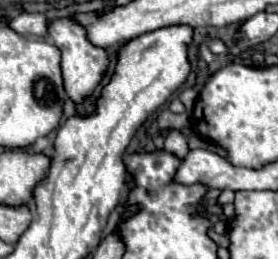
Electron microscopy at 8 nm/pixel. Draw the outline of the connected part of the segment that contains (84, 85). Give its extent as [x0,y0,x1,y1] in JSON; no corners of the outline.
[48,16,108,104]

